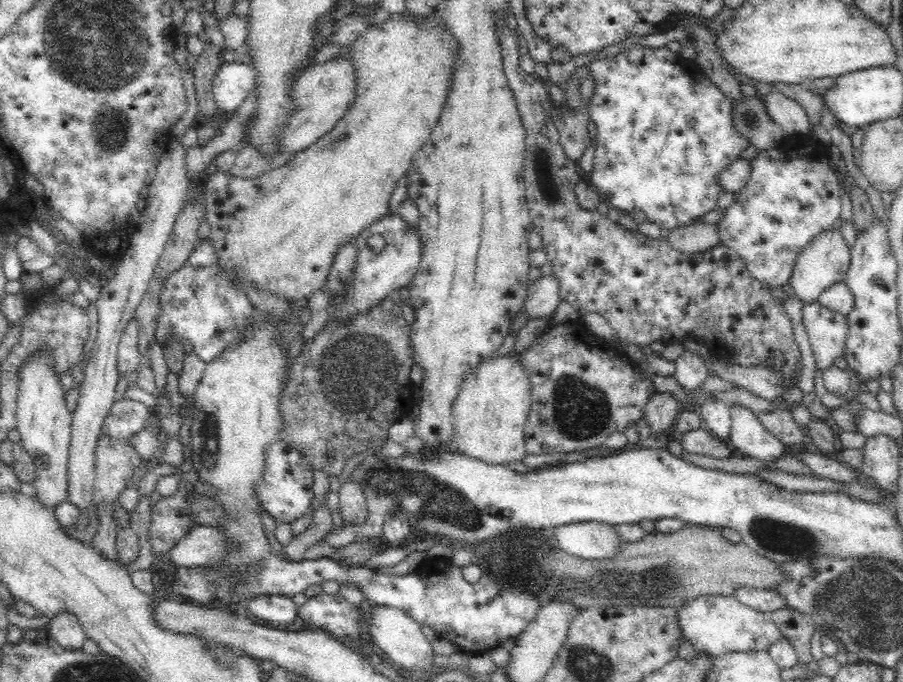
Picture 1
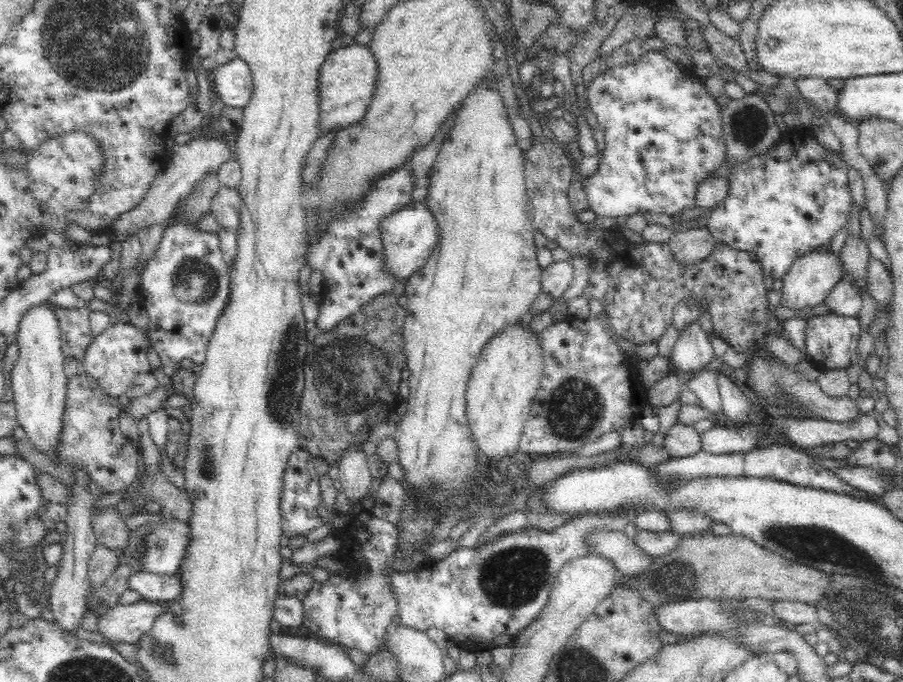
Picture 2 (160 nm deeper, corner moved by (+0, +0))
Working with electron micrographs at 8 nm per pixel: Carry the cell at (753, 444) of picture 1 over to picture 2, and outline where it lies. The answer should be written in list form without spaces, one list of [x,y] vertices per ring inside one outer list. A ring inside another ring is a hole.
[[[719,362],[717,364],[718,370],[716,370],[716,373],[718,373],[717,386],[721,395],[723,411],[728,415],[729,420],[738,422],[739,426],[754,425],[755,422],[748,419],[750,408],[742,389],[738,386],[736,380],[719,369],[719,366],[724,365]]]

